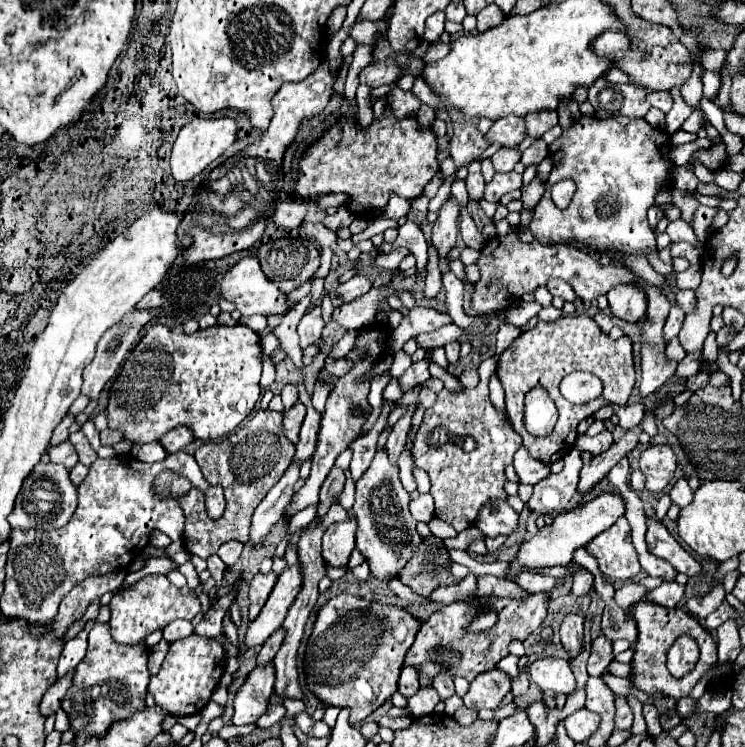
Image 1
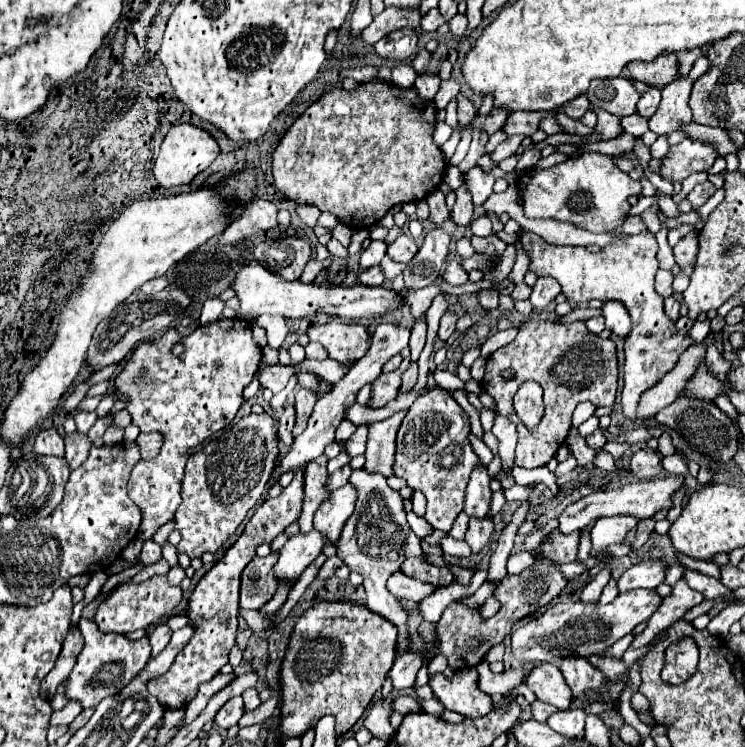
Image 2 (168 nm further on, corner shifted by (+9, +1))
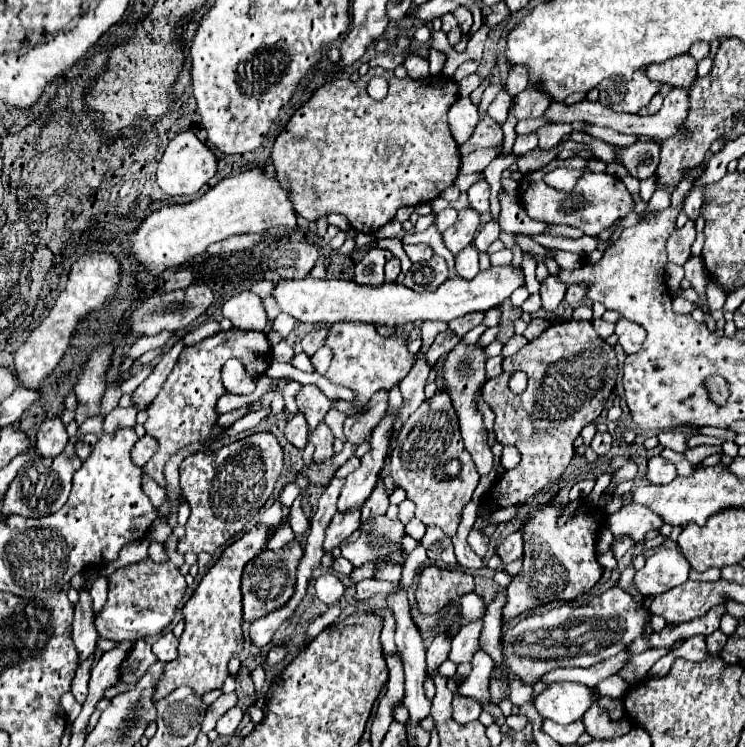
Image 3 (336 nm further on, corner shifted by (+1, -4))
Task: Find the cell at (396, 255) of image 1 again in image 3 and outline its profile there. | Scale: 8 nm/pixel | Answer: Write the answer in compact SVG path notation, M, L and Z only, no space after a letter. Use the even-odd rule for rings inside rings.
M420 243L420 245L404 245L404 251L406 251L406 255L416 263L416 261L428 261L432 255L434 255L434 251L432 251L432 247L430 245L424 245L424 243Z

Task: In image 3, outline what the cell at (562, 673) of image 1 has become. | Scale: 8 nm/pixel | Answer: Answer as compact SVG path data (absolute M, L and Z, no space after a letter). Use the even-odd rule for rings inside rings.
M554 683L542 695L536 697L534 707L544 719L552 719L560 725L568 725L584 717L586 709L592 705L594 689L582 683Z

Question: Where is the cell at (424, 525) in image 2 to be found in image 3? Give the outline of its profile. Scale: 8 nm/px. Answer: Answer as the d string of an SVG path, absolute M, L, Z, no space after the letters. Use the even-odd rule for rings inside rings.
M410 519L410 521L404 525L404 529L406 529L406 533L408 533L410 537L414 537L416 541L420 541L420 539L424 537L426 525L422 525L422 521L418 521L418 519Z

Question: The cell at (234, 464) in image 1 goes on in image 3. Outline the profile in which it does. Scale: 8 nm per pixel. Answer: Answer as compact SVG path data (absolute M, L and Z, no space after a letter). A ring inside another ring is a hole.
M254 433L228 443L218 451L196 453L180 465L182 495L190 503L186 535L178 541L178 553L214 553L234 539L244 525L264 507L282 471L282 447L272 433Z

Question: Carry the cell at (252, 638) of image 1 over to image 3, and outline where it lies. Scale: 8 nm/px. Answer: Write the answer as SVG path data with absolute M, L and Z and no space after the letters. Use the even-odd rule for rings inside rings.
M360 507L358 509L348 509L346 513L336 513L326 529L326 541L324 541L324 551L332 551L336 545L340 545L352 531L358 529L358 519L360 519Z

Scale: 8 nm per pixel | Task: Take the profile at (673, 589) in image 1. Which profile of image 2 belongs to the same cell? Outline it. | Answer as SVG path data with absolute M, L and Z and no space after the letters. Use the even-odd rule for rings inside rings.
M630 590L618 594L614 602L598 608L596 604L582 602L558 602L548 606L538 618L528 624L516 628L512 632L512 654L518 660L526 662L554 662L554 658L562 658L568 654L576 656L592 656L600 654L616 640L626 636L634 626L646 622L654 610L662 604L662 596L656 590Z

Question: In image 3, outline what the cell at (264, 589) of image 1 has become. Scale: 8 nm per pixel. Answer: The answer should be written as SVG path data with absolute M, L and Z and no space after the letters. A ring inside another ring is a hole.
M294 539L288 545L284 545L278 551L264 549L254 561L248 561L244 573L242 573L242 603L244 603L244 621L256 621L280 605L286 605L286 601L294 595L294 581L296 581L296 569L298 561L302 559L302 545Z

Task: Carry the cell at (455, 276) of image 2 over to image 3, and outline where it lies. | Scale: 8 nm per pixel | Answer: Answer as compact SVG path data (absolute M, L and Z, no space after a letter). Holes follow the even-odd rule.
M468 245L458 257L456 257L456 271L460 277L464 279L472 279L478 275L480 267L478 267L478 249L474 245Z

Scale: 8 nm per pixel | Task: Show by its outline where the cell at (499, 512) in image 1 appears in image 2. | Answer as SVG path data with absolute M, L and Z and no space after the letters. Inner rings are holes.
M484 466L476 468L470 476L468 488L466 488L466 500L464 500L464 512L470 518L484 520L488 518L492 504L492 490L490 490L490 476Z

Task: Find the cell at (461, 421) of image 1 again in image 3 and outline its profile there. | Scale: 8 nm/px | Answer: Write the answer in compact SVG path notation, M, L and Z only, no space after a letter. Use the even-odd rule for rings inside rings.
M438 391L432 399L424 401L418 413L412 413L406 425L402 425L388 463L390 475L398 487L402 487L410 501L416 503L414 517L424 525L440 527L448 537L456 535L460 513L464 505L472 499L472 493L478 485L478 471L464 447L458 429L458 417L452 409L450 397L444 391ZM456 461L458 471L448 471L448 465Z

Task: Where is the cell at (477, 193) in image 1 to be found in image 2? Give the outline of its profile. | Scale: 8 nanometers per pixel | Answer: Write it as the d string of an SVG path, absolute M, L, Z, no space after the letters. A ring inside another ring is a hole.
M462 172L462 186L456 190L456 204L452 208L450 218L460 226L468 226L472 220L472 196L470 196L470 190L466 188L464 172Z

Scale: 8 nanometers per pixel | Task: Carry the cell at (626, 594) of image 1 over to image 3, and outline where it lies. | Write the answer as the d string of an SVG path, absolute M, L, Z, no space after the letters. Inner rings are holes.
M660 549L646 559L644 569L634 577L638 591L644 597L660 595L688 579L690 563L678 549Z

